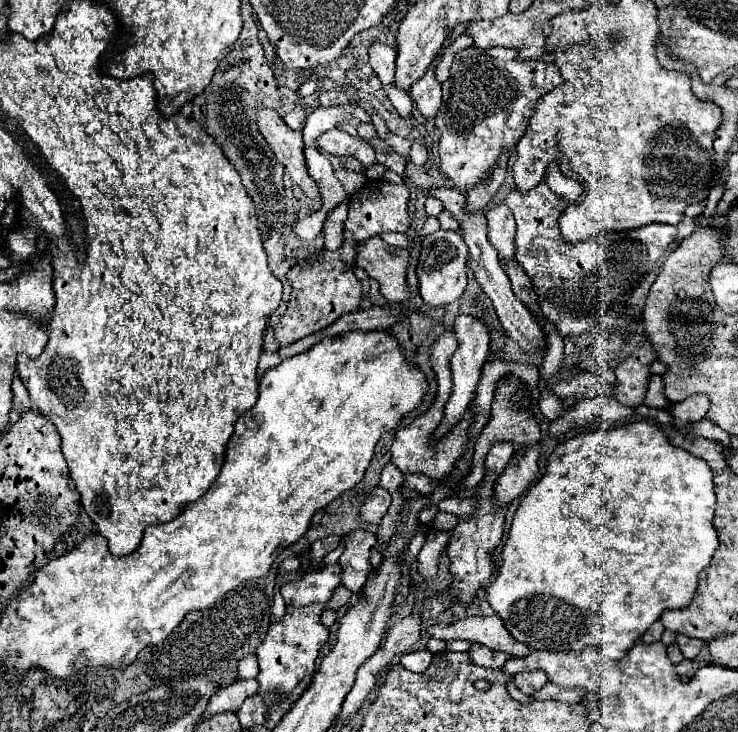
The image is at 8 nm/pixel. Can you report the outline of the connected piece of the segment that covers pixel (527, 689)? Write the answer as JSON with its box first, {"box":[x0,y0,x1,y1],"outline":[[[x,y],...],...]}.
{"box":[516,670,548,694],"outline":[[[534,670],[534,672],[520,672],[516,674],[516,686],[524,692],[524,694],[534,694],[536,690],[540,690],[546,682],[548,682],[548,676],[542,672],[542,670]]]}

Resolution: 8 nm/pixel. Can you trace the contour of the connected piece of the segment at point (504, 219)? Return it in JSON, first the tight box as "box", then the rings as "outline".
{"box":[484,202,516,260],"outline":[[[500,202],[494,204],[490,210],[484,212],[488,220],[488,240],[498,250],[500,260],[514,258],[514,234],[516,234],[516,222],[510,214],[510,208]]]}

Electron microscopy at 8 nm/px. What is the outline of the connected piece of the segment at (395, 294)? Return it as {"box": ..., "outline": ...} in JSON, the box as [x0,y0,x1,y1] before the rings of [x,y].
{"box":[356,236,410,302],"outline":[[[374,236],[358,246],[356,266],[364,268],[374,280],[380,282],[380,292],[390,302],[404,302],[410,298],[406,268],[410,254],[388,246],[380,236]]]}

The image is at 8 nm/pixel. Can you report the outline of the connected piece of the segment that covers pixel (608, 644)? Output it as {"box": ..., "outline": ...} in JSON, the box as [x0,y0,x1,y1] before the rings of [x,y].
{"box":[486,420,718,660],"outline":[[[641,420],[628,422],[608,431],[598,429],[570,438],[554,450],[554,454],[548,458],[544,476],[522,498],[514,514],[512,528],[508,532],[508,540],[502,550],[500,572],[486,590],[488,602],[494,608],[494,612],[504,620],[506,630],[518,642],[526,644],[530,650],[578,652],[588,646],[596,646],[598,650],[602,650],[602,654],[610,656],[612,660],[624,658],[630,646],[634,646],[640,640],[640,636],[648,630],[652,622],[656,622],[662,616],[664,610],[684,608],[686,604],[690,604],[698,586],[698,574],[710,564],[718,548],[718,536],[712,526],[714,510],[716,510],[716,496],[712,488],[712,470],[702,458],[696,458],[690,452],[672,446],[666,432],[660,426]]]}

